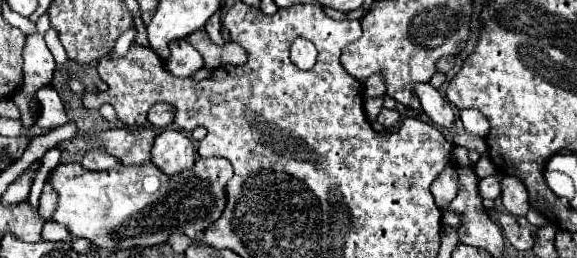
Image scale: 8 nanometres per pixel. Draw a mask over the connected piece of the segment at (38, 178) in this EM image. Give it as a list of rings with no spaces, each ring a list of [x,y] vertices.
[[[53,147],[49,149],[41,159],[42,164],[38,169],[39,171],[35,174],[35,179],[28,197],[28,202],[32,207],[38,207],[44,183],[46,182],[50,172],[59,164],[60,156],[61,150],[58,147]]]

